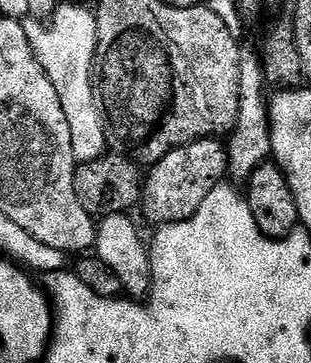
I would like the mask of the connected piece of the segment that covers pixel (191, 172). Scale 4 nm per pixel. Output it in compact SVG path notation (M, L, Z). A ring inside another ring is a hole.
M200 137L152 162L150 169L153 170L148 170L143 198L146 219L154 221L157 227L191 219L191 215L203 207L203 199L226 180L229 164L231 158L226 142L216 137Z

